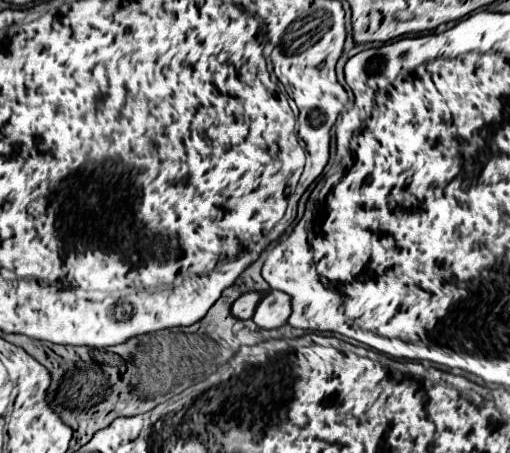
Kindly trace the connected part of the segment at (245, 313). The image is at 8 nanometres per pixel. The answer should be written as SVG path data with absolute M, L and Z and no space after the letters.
M244 293L236 299L232 305L232 313L238 319L250 319L254 315L254 309L258 307L258 301L264 297L264 293Z

